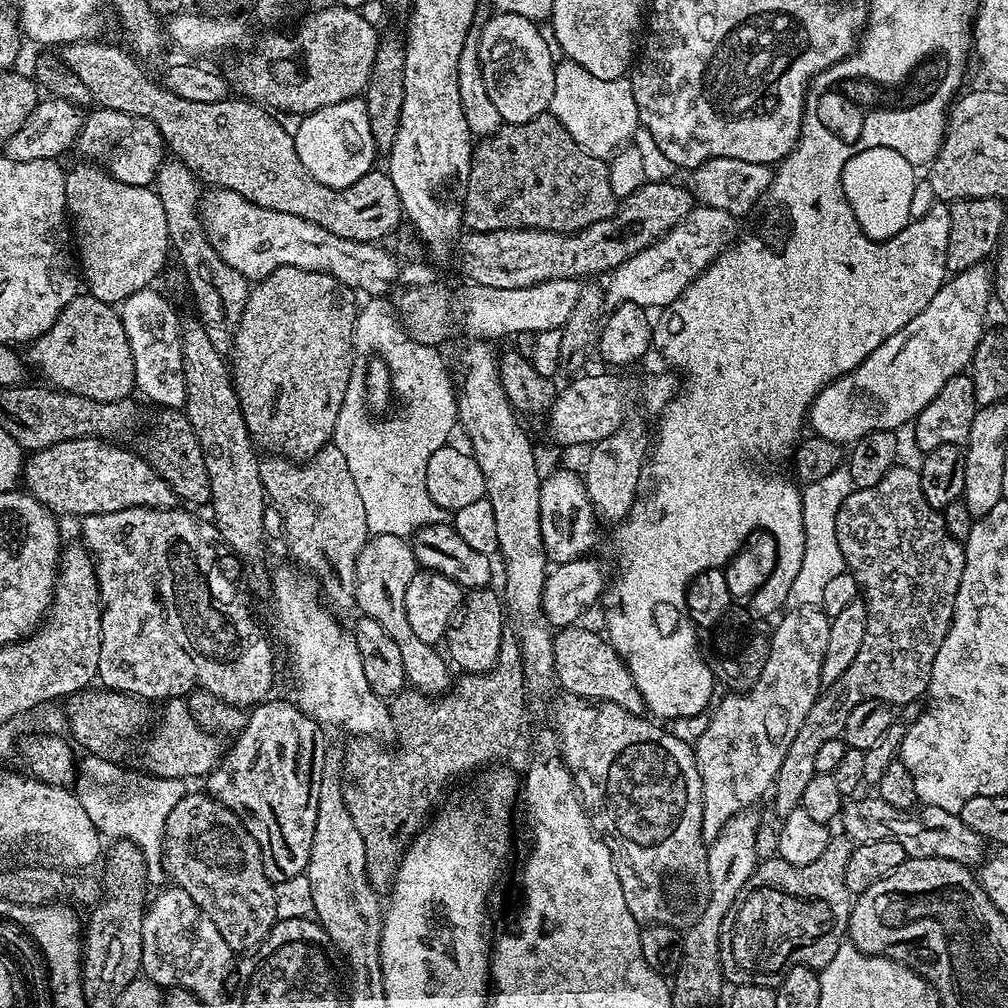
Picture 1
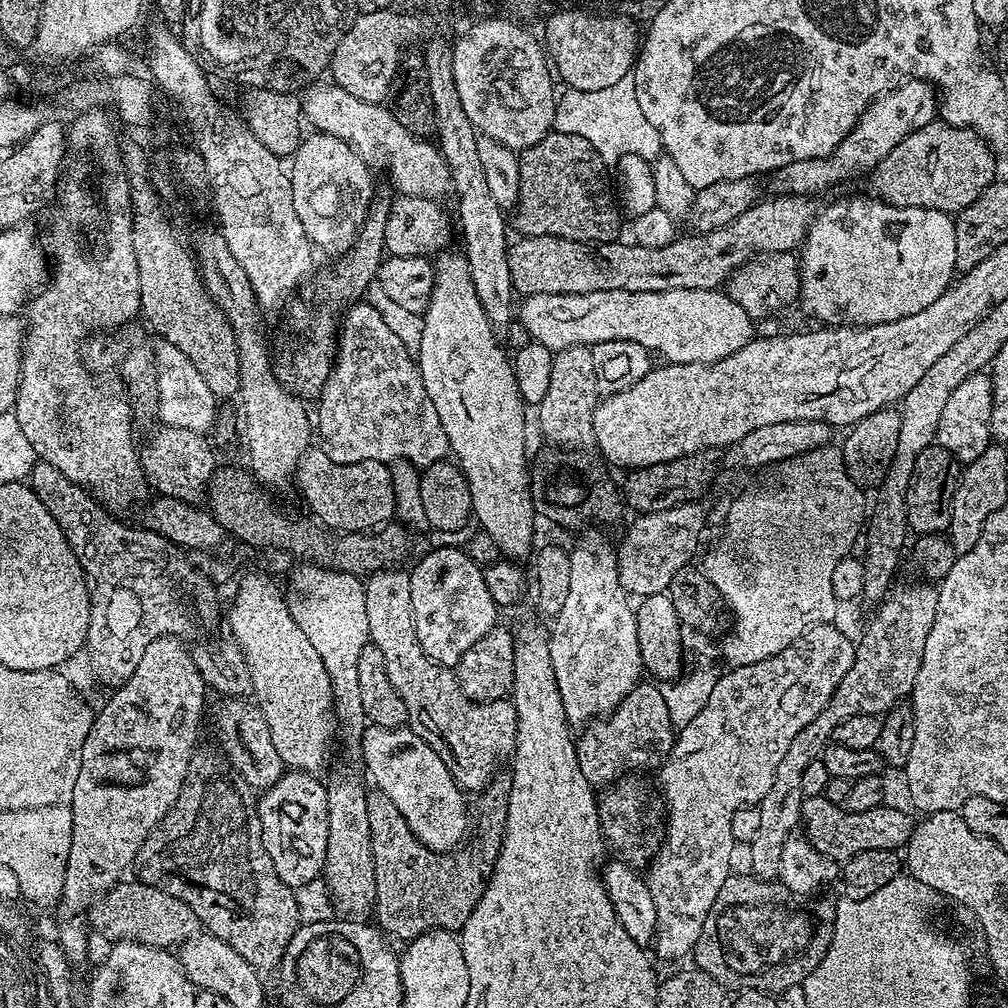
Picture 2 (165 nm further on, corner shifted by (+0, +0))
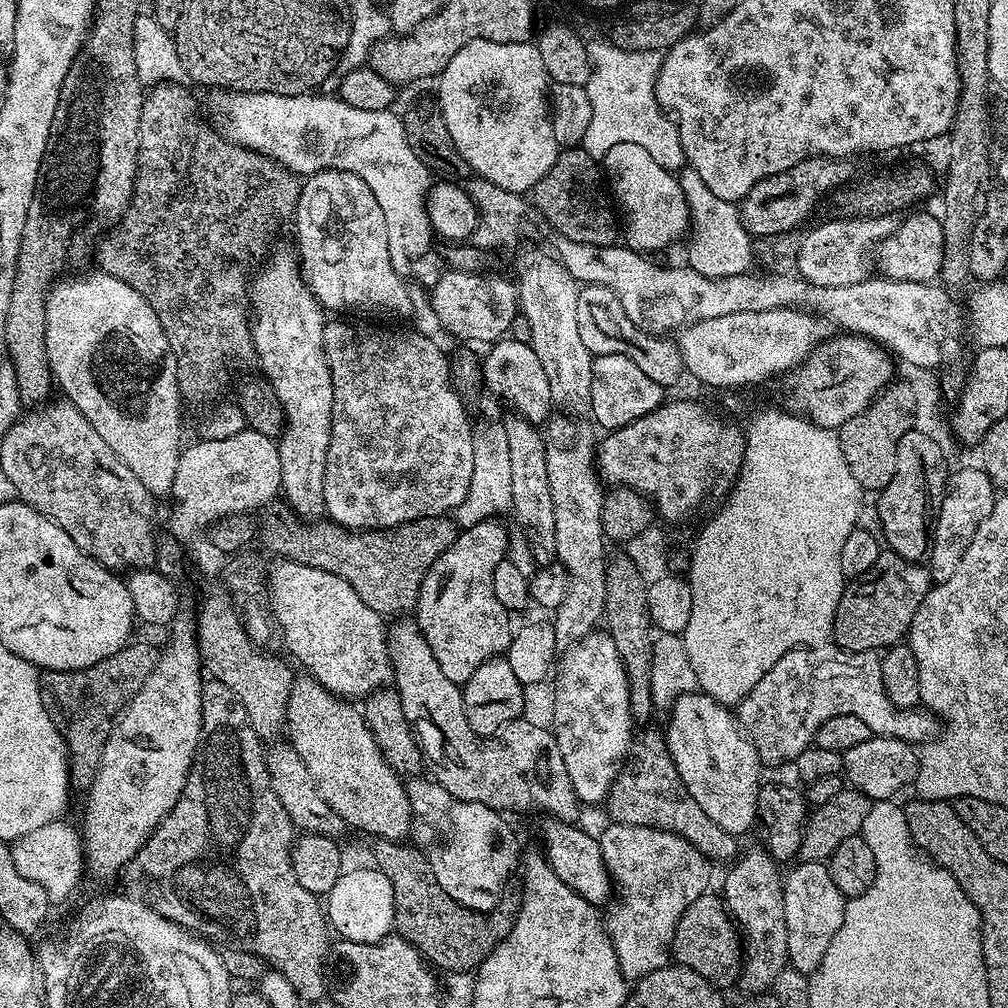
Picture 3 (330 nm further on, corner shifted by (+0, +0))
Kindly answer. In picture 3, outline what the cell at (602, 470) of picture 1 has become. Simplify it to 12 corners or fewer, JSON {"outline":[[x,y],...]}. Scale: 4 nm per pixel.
{"outline":[[607,631],[555,665],[550,731],[581,805],[603,805],[634,744]]}

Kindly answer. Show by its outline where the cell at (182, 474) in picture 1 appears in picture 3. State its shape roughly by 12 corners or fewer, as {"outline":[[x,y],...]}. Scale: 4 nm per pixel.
{"outline":[[451,515],[391,534],[305,522],[258,528],[272,554],[330,570],[385,618],[415,609],[454,546]]}

